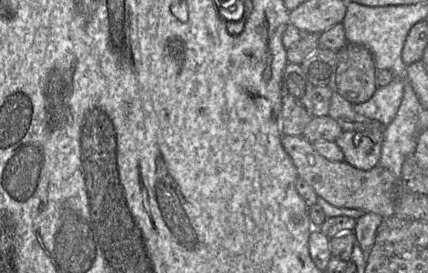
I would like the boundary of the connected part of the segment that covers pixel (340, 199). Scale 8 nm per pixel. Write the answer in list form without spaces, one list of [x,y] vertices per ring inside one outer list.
[[[285,135],[282,146],[296,167],[298,179],[308,183],[318,197],[327,203],[349,209],[360,209],[388,218],[394,216],[398,191],[398,178],[388,169],[375,166],[371,170],[359,170],[347,162],[330,161],[322,157],[302,136]]]

